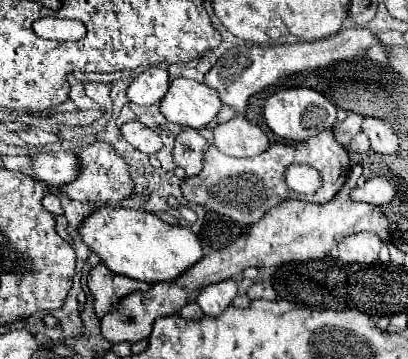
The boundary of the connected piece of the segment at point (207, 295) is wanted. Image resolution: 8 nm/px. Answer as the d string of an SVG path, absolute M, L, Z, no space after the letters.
M226 280L226 282L212 284L208 288L202 288L202 292L200 292L196 302L202 308L204 316L218 318L230 306L234 296L236 296L236 282L234 280Z

